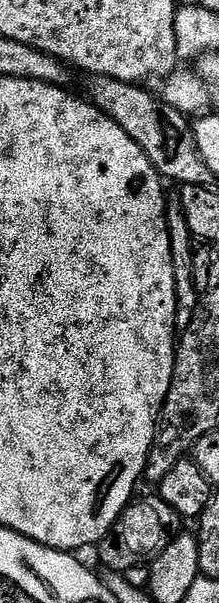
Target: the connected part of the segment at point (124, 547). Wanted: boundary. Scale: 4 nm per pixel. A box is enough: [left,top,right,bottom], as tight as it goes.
[96,495,183,573]

